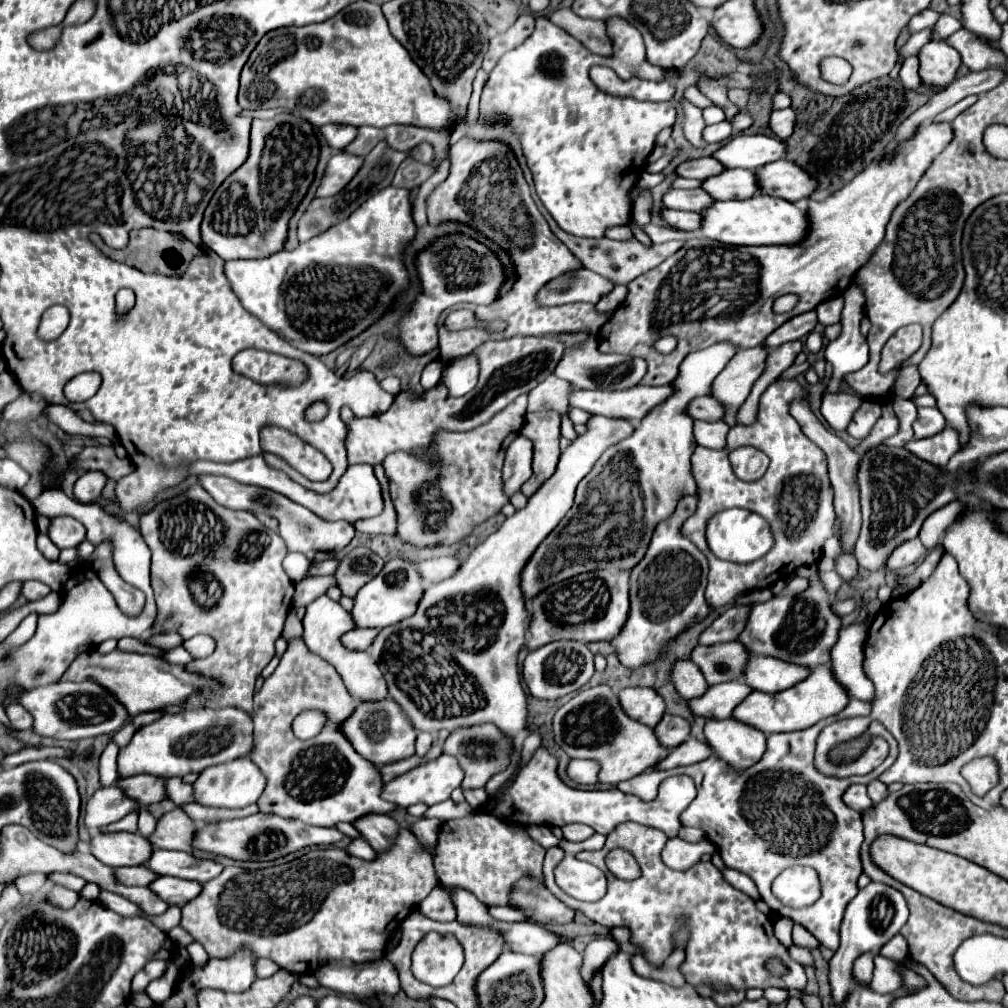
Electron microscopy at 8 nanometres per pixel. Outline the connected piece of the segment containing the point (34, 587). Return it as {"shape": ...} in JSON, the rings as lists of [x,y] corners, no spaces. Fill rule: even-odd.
{"shape":[[[27,580],[27,582],[23,582],[21,596],[25,596],[27,600],[39,600],[39,598],[45,598],[49,592],[51,592],[51,588],[47,584],[37,582],[37,580]]]}

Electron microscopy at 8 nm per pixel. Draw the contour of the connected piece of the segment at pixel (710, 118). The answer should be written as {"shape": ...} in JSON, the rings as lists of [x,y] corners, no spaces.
{"shape":[[[709,106],[709,108],[703,108],[703,118],[705,118],[705,124],[717,124],[725,120],[725,114],[717,106]]]}

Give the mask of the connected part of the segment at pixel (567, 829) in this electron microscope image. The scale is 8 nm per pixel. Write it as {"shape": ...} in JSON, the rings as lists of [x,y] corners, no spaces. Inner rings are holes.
{"shape":[[[567,824],[567,826],[563,826],[563,836],[569,842],[583,842],[589,836],[593,836],[593,832],[595,830],[591,826],[585,826],[585,824]]]}

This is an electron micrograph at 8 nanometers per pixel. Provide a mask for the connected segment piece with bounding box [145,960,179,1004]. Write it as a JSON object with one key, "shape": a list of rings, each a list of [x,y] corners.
{"shape":[[[169,960],[169,968],[167,968],[165,976],[161,976],[159,980],[153,980],[153,982],[147,986],[145,992],[149,994],[149,998],[151,998],[155,1004],[159,1004],[161,1000],[165,1000],[165,998],[169,998],[169,996],[173,994],[175,984],[177,984],[177,978],[179,978],[179,968],[175,968],[175,962]]]}

